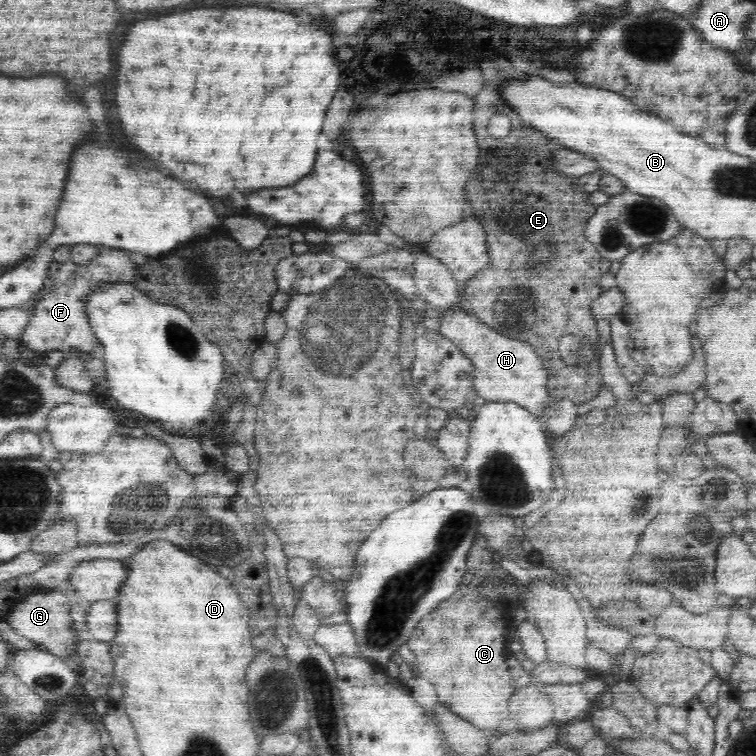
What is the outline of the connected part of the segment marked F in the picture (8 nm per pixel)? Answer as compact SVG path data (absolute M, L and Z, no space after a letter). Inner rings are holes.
M120 249L96 254L86 266L74 264L70 260L62 264L53 261L48 268L48 274L54 280L54 286L46 288L41 296L28 306L30 318L28 326L20 335L22 347L41 354L58 350L77 352L82 356L99 345L85 311L86 300L92 290L114 282L136 285L143 278L143 270L134 268L134 262L126 258L126 254L120 252Z

